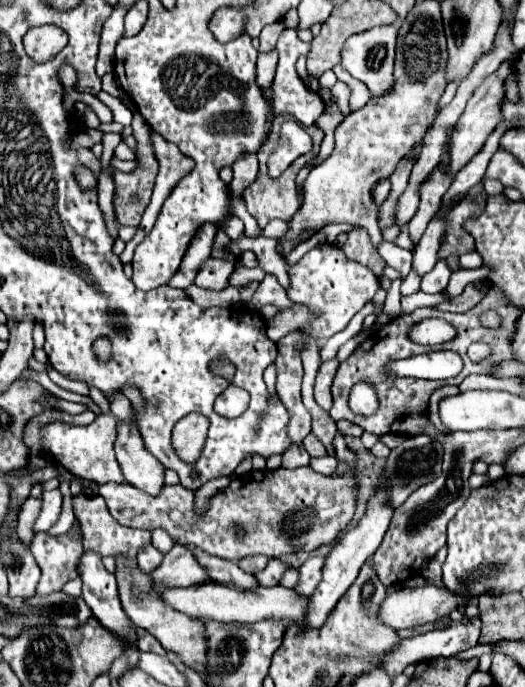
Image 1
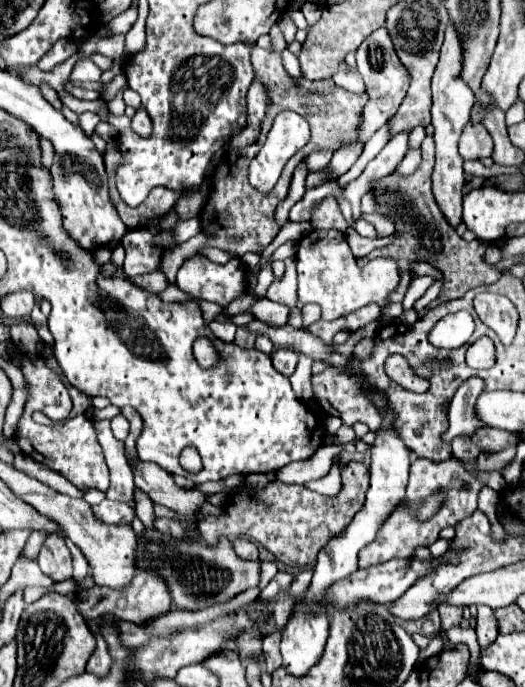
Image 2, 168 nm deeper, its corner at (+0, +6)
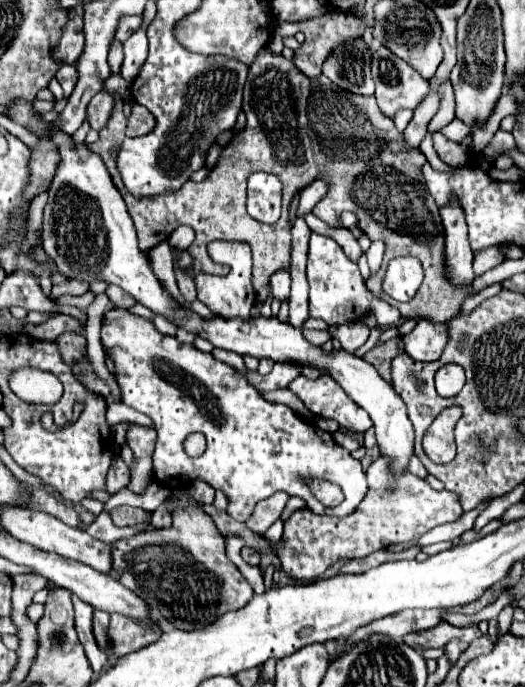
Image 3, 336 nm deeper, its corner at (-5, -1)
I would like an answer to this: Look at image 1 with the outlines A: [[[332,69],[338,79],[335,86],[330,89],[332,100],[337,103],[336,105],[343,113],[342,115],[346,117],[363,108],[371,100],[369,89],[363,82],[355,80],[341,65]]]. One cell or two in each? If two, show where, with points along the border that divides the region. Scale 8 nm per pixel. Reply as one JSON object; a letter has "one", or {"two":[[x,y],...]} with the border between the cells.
{"A":{"two":[[338,81],[342,80],[350,88],[348,101],[350,112]]}}

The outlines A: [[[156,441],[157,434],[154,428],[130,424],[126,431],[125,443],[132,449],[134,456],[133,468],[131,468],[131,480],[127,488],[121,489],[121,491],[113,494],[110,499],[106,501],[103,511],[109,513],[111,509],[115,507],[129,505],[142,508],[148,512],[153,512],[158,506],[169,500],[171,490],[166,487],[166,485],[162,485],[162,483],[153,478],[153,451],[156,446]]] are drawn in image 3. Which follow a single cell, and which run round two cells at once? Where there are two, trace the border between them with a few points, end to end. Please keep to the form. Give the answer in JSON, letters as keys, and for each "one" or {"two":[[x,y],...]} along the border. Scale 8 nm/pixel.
{"A":{"two":[[153,478],[140,493],[127,488]]}}

